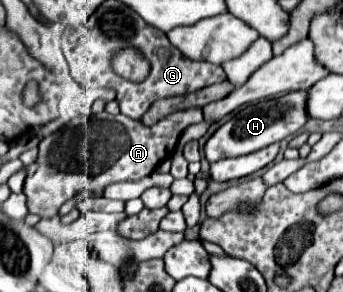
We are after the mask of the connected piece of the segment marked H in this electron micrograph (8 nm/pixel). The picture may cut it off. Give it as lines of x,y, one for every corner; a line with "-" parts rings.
296,90
296,92
288,92
280,98
268,98
256,104
248,104
244,108
240,108
238,112
232,114
232,118
222,124
206,142
204,146
204,156
206,160
218,162
222,158
236,158
236,156
246,156
250,152
262,150
274,142
284,140
290,134
296,134
308,120
308,110
306,110
306,100
308,100
308,92
306,90

